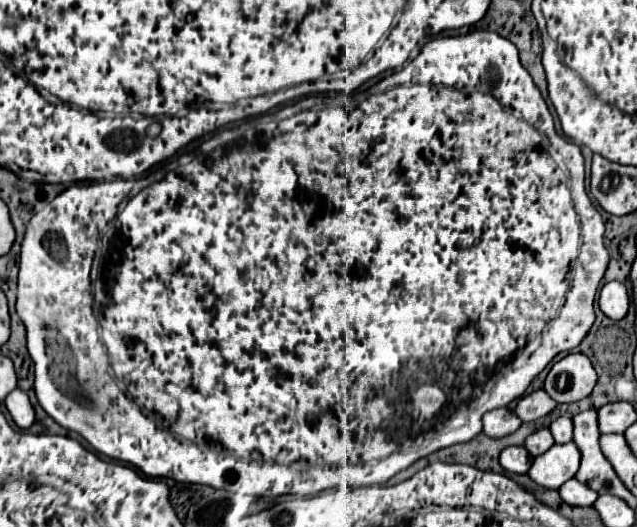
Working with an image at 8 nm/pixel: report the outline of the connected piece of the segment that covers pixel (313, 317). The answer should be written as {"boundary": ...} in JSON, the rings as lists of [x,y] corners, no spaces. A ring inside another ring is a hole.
{"boundary":[[[474,31],[474,33],[468,33],[468,35],[458,35],[458,37],[440,37],[440,39],[432,39],[432,41],[428,41],[428,43],[426,43],[426,45],[424,45],[424,47],[422,47],[422,49],[420,49],[420,53],[418,53],[418,57],[414,57],[414,59],[412,59],[412,61],[410,61],[410,63],[408,63],[408,65],[406,65],[406,67],[404,67],[404,69],[400,69],[400,71],[396,71],[396,73],[392,73],[392,75],[388,75],[388,77],[384,77],[384,79],[382,79],[382,81],[378,81],[378,83],[376,83],[376,85],[372,85],[372,87],[368,87],[368,89],[364,89],[364,91],[356,91],[356,93],[352,93],[352,95],[344,95],[344,93],[336,93],[336,97],[334,97],[334,99],[332,99],[332,103],[330,103],[330,105],[328,105],[328,107],[324,107],[324,109],[320,109],[320,111],[312,111],[312,107],[314,107],[314,105],[316,105],[316,101],[322,101],[322,97],[304,97],[304,99],[302,99],[302,101],[300,101],[300,109],[298,109],[298,111],[296,111],[296,113],[294,113],[294,115],[290,115],[290,117],[286,117],[286,119],[278,119],[278,121],[276,121],[276,119],[274,119],[274,121],[268,121],[268,123],[264,123],[264,121],[260,121],[260,119],[252,119],[252,121],[248,121],[248,123],[244,123],[244,125],[240,125],[240,127],[236,127],[236,129],[240,129],[240,131],[242,131],[242,133],[238,133],[238,137],[234,137],[234,139],[232,139],[232,141],[228,141],[228,143],[222,143],[222,145],[218,145],[218,147],[216,147],[216,149],[212,149],[212,151],[206,151],[206,153],[204,153],[204,151],[200,151],[200,153],[196,153],[196,155],[192,155],[192,157],[180,157],[180,159],[176,159],[176,161],[174,161],[174,163],[166,163],[166,165],[162,165],[162,167],[158,167],[158,169],[156,169],[156,171],[152,171],[152,173],[150,173],[150,175],[148,175],[148,177],[144,177],[144,179],[136,179],[136,181],[122,181],[122,179],[116,179],[116,181],[108,181],[108,183],[92,183],[92,185],[72,185],[72,187],[68,187],[68,189],[64,189],[64,191],[62,191],[62,193],[60,193],[60,195],[56,195],[56,199],[52,199],[52,201],[50,201],[50,203],[48,203],[48,205],[46,205],[46,207],[44,207],[44,209],[42,209],[42,211],[38,211],[38,213],[36,213],[36,215],[34,215],[34,217],[32,217],[32,219],[30,219],[30,223],[28,223],[28,227],[26,227],[26,233],[24,233],[24,241],[22,241],[22,251],[20,251],[20,273],[18,273],[18,283],[17,283],[17,285],[18,285],[18,292],[17,292],[17,293],[18,293],[18,294],[17,294],[17,299],[16,299],[16,313],[18,313],[18,317],[20,317],[20,319],[22,319],[22,323],[24,323],[24,327],[26,327],[26,341],[28,341],[28,351],[30,351],[30,357],[32,357],[32,361],[34,361],[34,367],[36,367],[36,371],[34,371],[34,375],[36,375],[36,379],[34,379],[34,391],[36,391],[36,397],[38,397],[38,403],[40,403],[40,407],[42,407],[42,409],[44,409],[44,411],[46,411],[46,413],[48,413],[48,415],[50,415],[50,417],[52,417],[52,419],[54,419],[54,421],[56,421],[56,423],[60,423],[60,425],[62,425],[62,427],[66,427],[66,429],[68,429],[68,431],[76,431],[76,433],[78,433],[78,435],[82,435],[82,437],[84,437],[84,439],[86,439],[86,441],[88,441],[88,443],[90,443],[90,445],[92,445],[92,447],[94,447],[94,449],[96,449],[96,451],[98,451],[98,453],[102,453],[102,455],[106,455],[106,457],[110,457],[110,459],[118,459],[118,461],[124,461],[124,463],[130,463],[130,465],[134,465],[134,467],[138,467],[138,469],[140,469],[140,471],[142,471],[142,473],[144,473],[144,475],[148,475],[148,477],[170,477],[170,479],[174,479],[174,481],[182,481],[182,483],[200,483],[200,485],[210,485],[210,487],[214,487],[214,489],[226,489],[226,491],[238,491],[238,489],[240,489],[240,487],[244,487],[244,489],[246,489],[246,493],[248,493],[248,495],[256,495],[256,497],[260,497],[260,495],[268,495],[268,497],[278,497],[278,495],[284,495],[284,493],[292,493],[292,495],[316,495],[316,493],[320,493],[320,491],[324,491],[324,489],[330,489],[330,487],[336,487],[336,485],[338,485],[338,483],[340,483],[340,475],[338,475],[338,467],[336,467],[336,465],[338,465],[338,463],[344,463],[344,461],[358,461],[358,463],[360,463],[360,465],[362,465],[362,485],[374,485],[374,483],[384,483],[384,481],[388,481],[388,479],[390,479],[390,477],[392,477],[392,475],[396,475],[396,473],[398,473],[398,471],[402,471],[402,469],[406,469],[406,467],[408,467],[408,465],[412,465],[412,463],[414,463],[414,461],[416,461],[416,459],[420,459],[420,457],[426,457],[426,455],[430,455],[430,453],[432,453],[432,451],[438,451],[438,449],[442,449],[442,447],[450,447],[450,445],[456,445],[456,443],[466,443],[466,441],[470,441],[470,439],[472,439],[472,437],[476,437],[476,435],[478,435],[478,433],[480,433],[480,431],[482,431],[482,423],[480,423],[480,419],[482,419],[482,415],[484,415],[484,413],[486,413],[486,411],[492,411],[492,409],[496,409],[496,407],[506,407],[506,405],[508,405],[508,403],[510,403],[510,401],[514,401],[514,399],[516,399],[516,397],[520,397],[520,395],[522,395],[522,393],[524,393],[524,391],[526,391],[526,387],[528,387],[528,385],[530,385],[530,381],[532,381],[532,379],[534,379],[534,377],[536,377],[536,375],[538,375],[538,373],[540,373],[540,371],[542,371],[542,369],[544,369],[544,367],[546,367],[546,365],[548,365],[548,363],[550,363],[550,361],[552,361],[552,359],[554,359],[554,357],[556,357],[556,355],[558,355],[558,353],[562,353],[562,351],[568,351],[568,349],[574,349],[574,347],[576,347],[576,345],[580,345],[580,341],[582,341],[582,339],[584,339],[584,337],[586,337],[586,333],[588,333],[588,331],[590,331],[590,327],[592,327],[592,323],[594,323],[594,319],[596,319],[596,315],[594,315],[594,307],[592,307],[592,305],[594,305],[594,295],[596,295],[596,289],[598,289],[598,283],[600,283],[600,279],[602,279],[602,277],[604,277],[604,271],[606,271],[606,267],[608,267],[608,259],[610,259],[610,257],[608,257],[608,251],[606,251],[606,247],[604,247],[604,241],[602,241],[602,235],[604,235],[604,221],[602,221],[602,217],[600,217],[600,213],[598,213],[598,211],[596,211],[596,207],[594,207],[594,205],[592,205],[592,203],[590,203],[590,199],[588,199],[588,195],[586,195],[586,191],[584,191],[584,157],[582,157],[582,154],[581,154],[581,150],[580,150],[580,149],[578,149],[578,147],[576,147],[576,145],[574,145],[574,143],[568,143],[568,141],[564,141],[564,139],[562,139],[562,137],[558,137],[558,135],[556,135],[556,131],[554,131],[554,121],[552,121],[552,115],[550,115],[550,111],[548,111],[548,105],[546,105],[546,101],[544,101],[544,99],[542,99],[542,95],[540,95],[540,91],[538,91],[538,87],[536,87],[536,85],[534,85],[534,81],[532,81],[532,77],[530,77],[530,75],[528,75],[528,71],[526,71],[526,69],[524,69],[524,67],[522,67],[522,65],[520,65],[520,59],[518,59],[518,49],[516,49],[516,47],[514,47],[514,45],[512,45],[512,43],[510,43],[510,41],[508,41],[508,39],[504,39],[504,37],[500,37],[500,35],[498,35],[498,33],[492,33],[492,31]],[[550,147],[554,147],[554,149],[556,149],[556,151],[558,151],[558,153],[560,153],[560,155],[562,155],[562,159],[564,159],[564,167],[562,167],[562,165],[560,165],[560,163],[556,163],[556,159],[554,159],[554,157],[552,157],[552,153],[550,153]],[[122,199],[128,199],[128,203],[126,203],[126,207],[124,207],[124,211],[122,211],[122,213],[116,213],[116,211],[118,211],[118,205],[120,205],[120,203],[122,203]],[[102,231],[104,231],[104,233],[108,233],[108,243],[106,243],[106,245],[104,245],[104,257],[106,257],[106,267],[104,267],[104,269],[106,269],[106,271],[104,271],[104,285],[106,285],[106,299],[108,299],[108,303],[106,303],[106,309],[104,309],[104,311],[102,311],[102,315],[104,315],[104,319],[102,319],[102,341],[100,341],[100,339],[98,339],[98,331],[96,331],[96,317],[94,317],[94,311],[92,311],[92,293],[90,293],[90,267],[92,267],[92,259],[94,259],[94,251],[96,251],[96,241],[98,241],[98,237],[100,237],[100,233],[102,233]],[[106,361],[108,361],[108,363],[110,363],[110,365],[112,365],[112,369],[114,369],[114,375],[116,375],[116,379],[118,379],[118,381],[122,381],[122,383],[124,383],[124,385],[126,385],[126,391],[128,391],[128,393],[130,393],[130,395],[134,395],[134,397],[136,397],[136,387],[140,387],[140,383],[142,383],[142,373],[144,373],[144,371],[146,371],[146,365],[152,365],[152,371],[146,371],[146,373],[144,373],[144,383],[142,383],[142,393],[140,393],[140,397],[136,397],[136,399],[128,399],[128,395],[126,395],[126,391],[122,391],[122,389],[120,389],[120,387],[118,387],[118,385],[116,385],[116,381],[114,381],[114,379],[112,379],[112,377],[110,377],[110,373],[108,373],[108,363],[106,363]],[[132,403],[138,403],[138,409],[132,409]]]}

